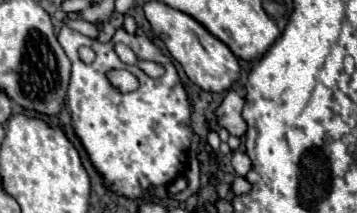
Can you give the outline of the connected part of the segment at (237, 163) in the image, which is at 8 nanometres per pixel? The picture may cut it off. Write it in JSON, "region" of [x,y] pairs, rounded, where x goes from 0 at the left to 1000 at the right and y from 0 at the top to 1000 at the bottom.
{"region":[[[672,704],[655,714],[655,732],[650,732],[650,779],[655,779],[661,817],[672,817],[672,826],[689,826],[695,798],[706,798],[700,742],[695,742],[683,714],[672,714]]]}

